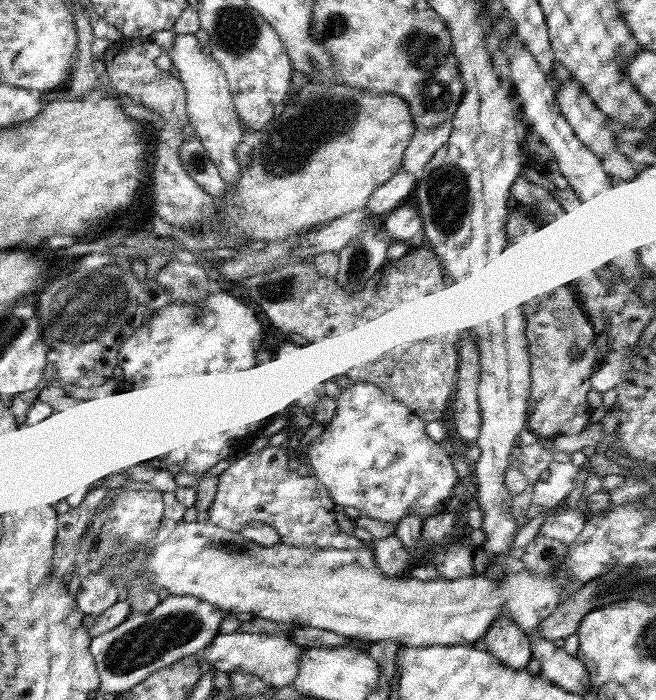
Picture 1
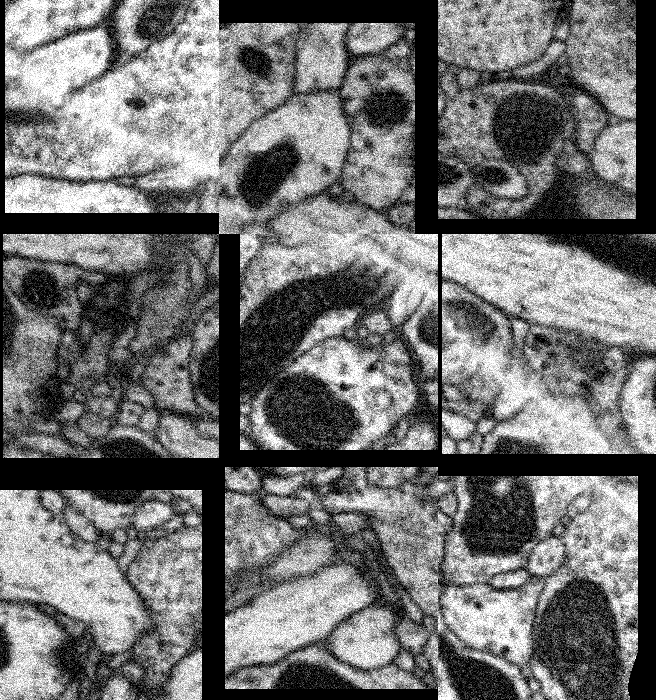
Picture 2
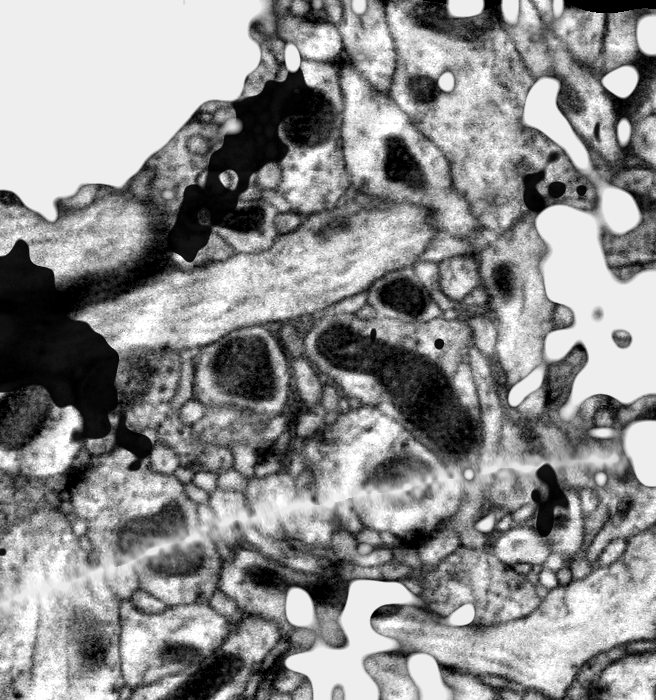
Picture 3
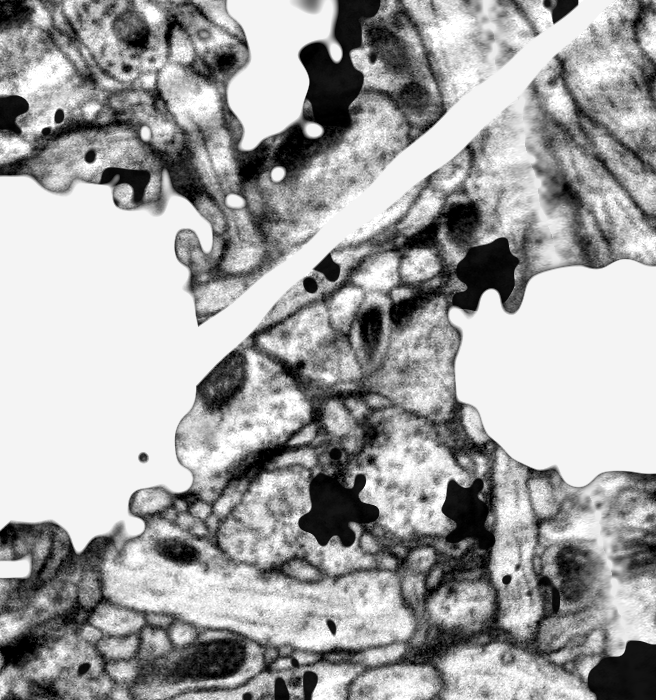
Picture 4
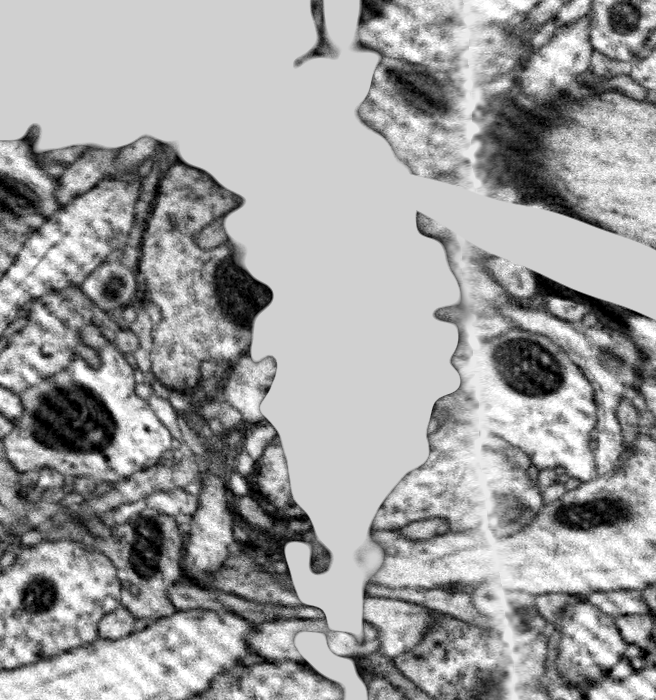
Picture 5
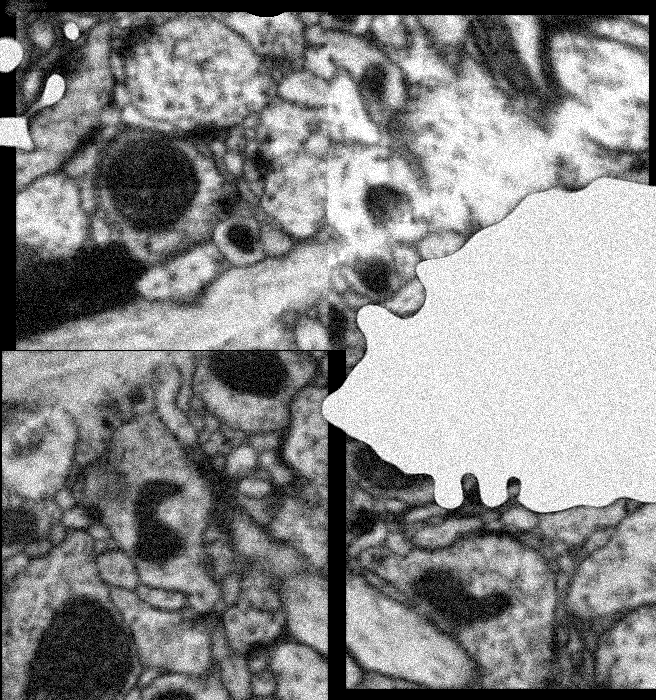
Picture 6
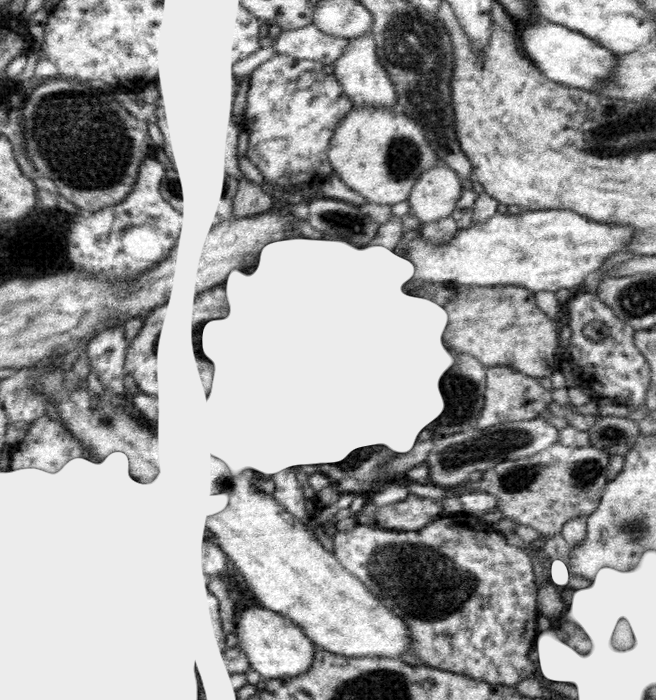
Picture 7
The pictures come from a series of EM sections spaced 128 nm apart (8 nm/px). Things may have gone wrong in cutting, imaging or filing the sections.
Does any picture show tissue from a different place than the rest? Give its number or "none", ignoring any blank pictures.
none

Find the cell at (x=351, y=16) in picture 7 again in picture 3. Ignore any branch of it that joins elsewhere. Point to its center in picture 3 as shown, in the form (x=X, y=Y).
(x=309, y=39)

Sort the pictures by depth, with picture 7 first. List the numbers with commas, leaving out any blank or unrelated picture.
7, 6, 2, 3, 1, 4, 5

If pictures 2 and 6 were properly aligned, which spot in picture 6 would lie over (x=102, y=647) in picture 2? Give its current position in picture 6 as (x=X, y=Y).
(x=577, y=651)

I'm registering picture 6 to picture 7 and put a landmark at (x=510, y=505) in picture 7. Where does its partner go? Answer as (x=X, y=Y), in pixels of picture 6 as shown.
(x=540, y=527)

